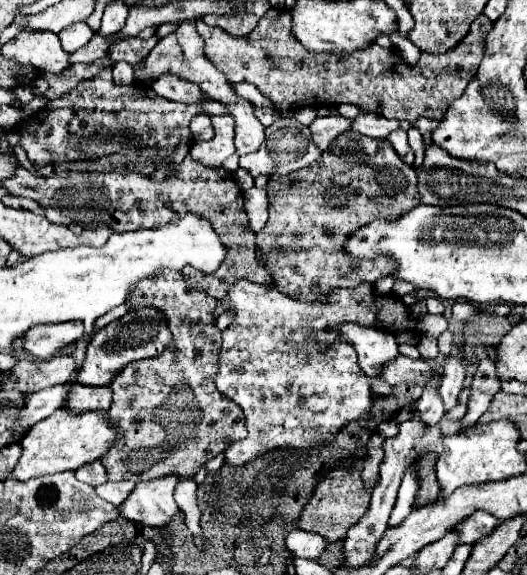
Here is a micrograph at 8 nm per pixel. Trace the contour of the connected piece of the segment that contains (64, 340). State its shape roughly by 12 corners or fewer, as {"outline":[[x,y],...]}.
{"outline":[[81,322],[35,326],[23,346],[47,360],[83,336]]}

